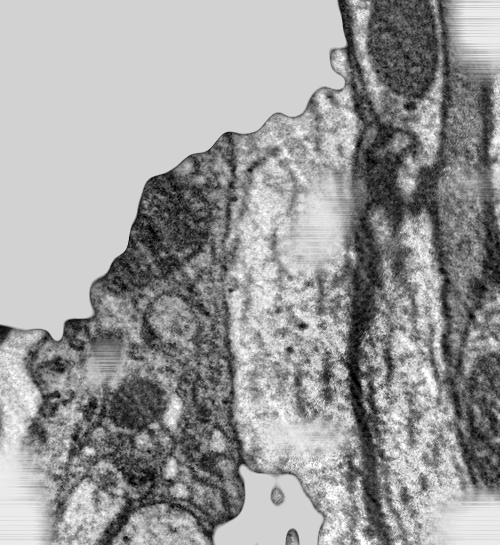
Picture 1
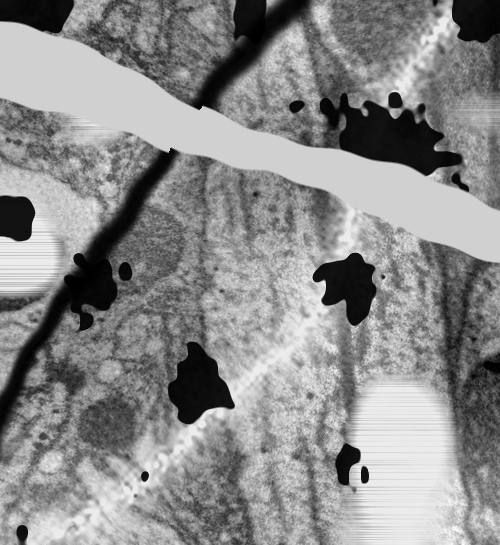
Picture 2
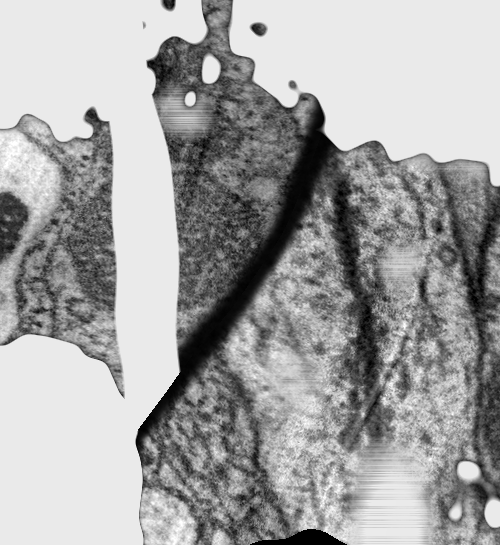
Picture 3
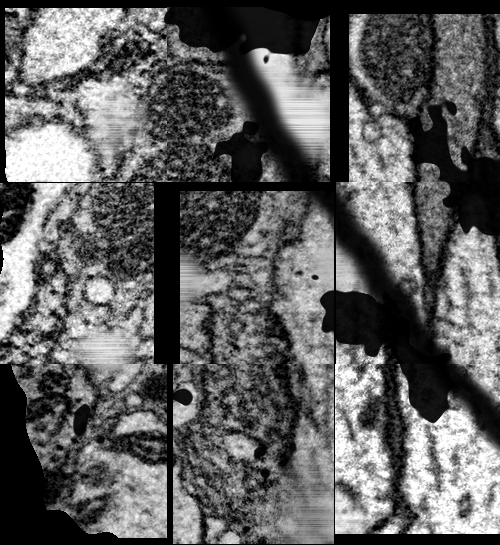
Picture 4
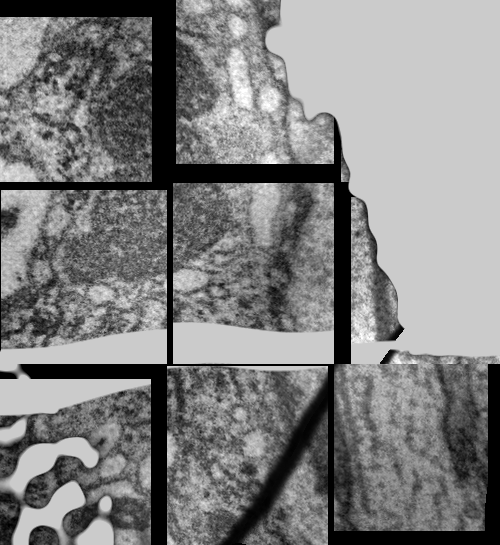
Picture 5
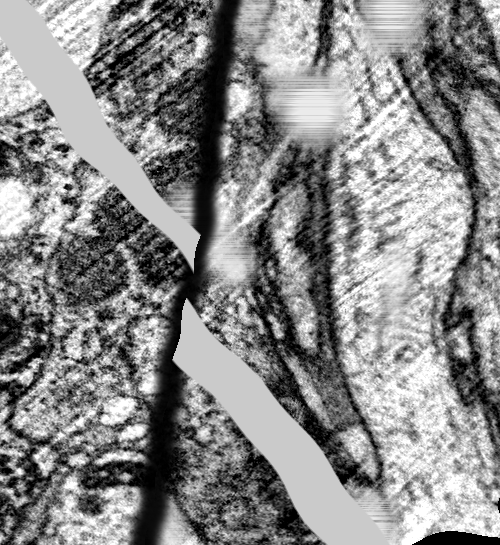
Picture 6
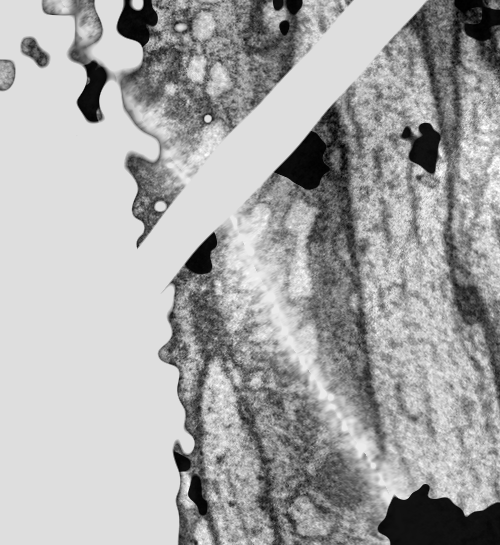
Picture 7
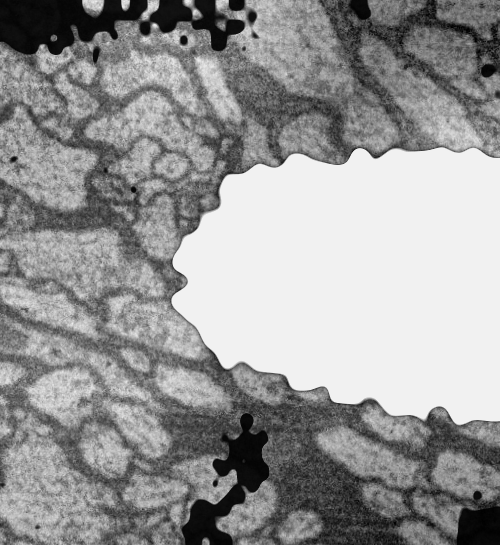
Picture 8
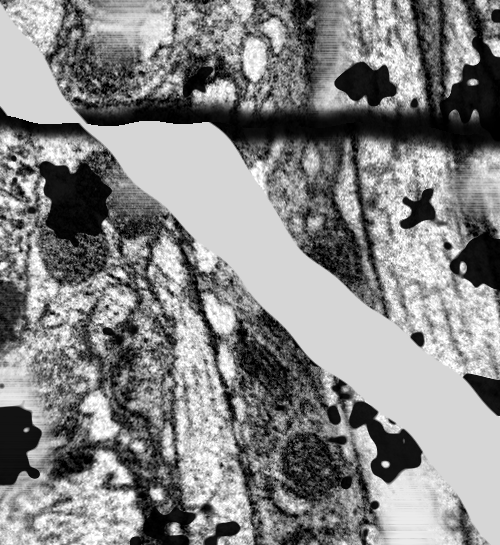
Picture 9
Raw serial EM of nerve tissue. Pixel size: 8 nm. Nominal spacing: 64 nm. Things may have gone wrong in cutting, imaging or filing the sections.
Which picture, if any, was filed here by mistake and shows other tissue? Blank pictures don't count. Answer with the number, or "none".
8

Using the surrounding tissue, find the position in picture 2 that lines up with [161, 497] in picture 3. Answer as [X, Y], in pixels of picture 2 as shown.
[138, 519]

